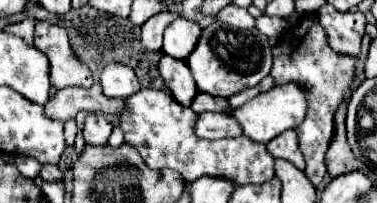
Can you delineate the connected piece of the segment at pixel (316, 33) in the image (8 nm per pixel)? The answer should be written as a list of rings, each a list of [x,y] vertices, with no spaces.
[[[305,16],[301,24],[289,28],[285,32],[285,44],[291,44],[291,50],[281,50],[281,42],[273,48],[273,68],[271,76],[275,78],[277,84],[287,84],[287,82],[297,82],[307,86],[309,92],[309,110],[299,128],[295,128],[299,136],[299,148],[305,156],[307,168],[305,176],[311,180],[313,186],[319,186],[325,178],[325,152],[329,148],[331,136],[333,136],[333,118],[337,106],[343,102],[343,94],[349,90],[353,82],[353,70],[357,64],[357,58],[353,56],[341,56],[331,50],[327,44],[325,30],[319,26],[317,16]]]

